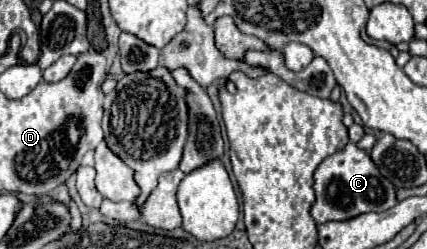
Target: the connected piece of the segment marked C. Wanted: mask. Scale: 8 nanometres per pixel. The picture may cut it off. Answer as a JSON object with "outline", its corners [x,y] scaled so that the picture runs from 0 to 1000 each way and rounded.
{"outline":[[[817,570],[799,610],[785,610],[766,643],[756,643],[756,659],[742,675],[738,779],[742,803],[728,835],[728,867],[742,900],[775,884],[817,884],[855,851],[897,851],[930,819],[920,739],[902,707],[892,707],[864,618],[841,602],[827,570]]]}

